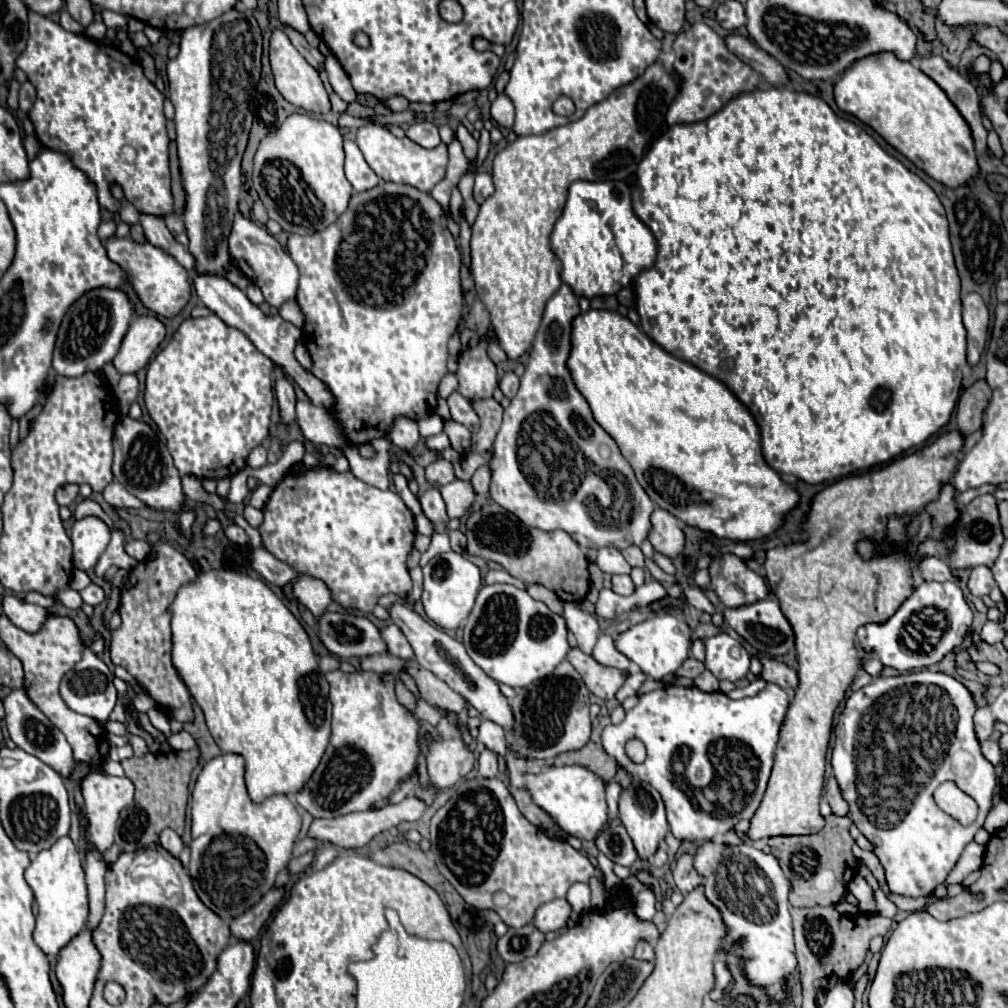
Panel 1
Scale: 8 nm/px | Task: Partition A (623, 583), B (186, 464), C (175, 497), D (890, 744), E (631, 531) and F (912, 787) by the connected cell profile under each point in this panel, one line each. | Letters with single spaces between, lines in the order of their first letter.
A
B
C
D F
E

